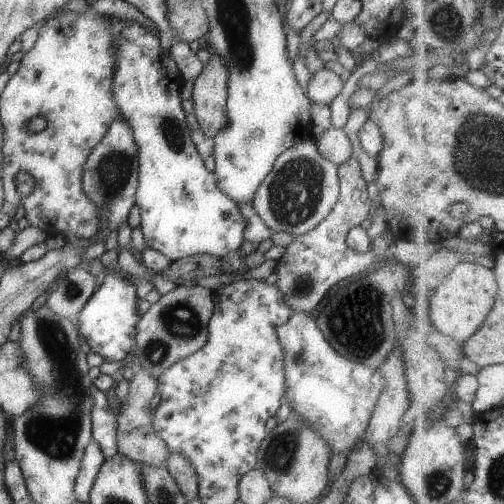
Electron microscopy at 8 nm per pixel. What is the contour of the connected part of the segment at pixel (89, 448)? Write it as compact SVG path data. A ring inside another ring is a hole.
M91 439L85 446L85 450L83 450L83 456L81 456L79 470L74 482L72 495L76 502L88 502L89 490L93 486L97 471L103 461L104 458L101 450L99 450L99 444Z

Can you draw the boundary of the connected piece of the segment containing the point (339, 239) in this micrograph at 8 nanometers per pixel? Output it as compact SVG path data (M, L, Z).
M349 156L337 167L338 197L333 208L323 220L319 221L319 224L295 236L293 242L285 247L285 252L275 263L274 272L277 273L277 281L274 285L279 288L283 302L291 308L293 313L308 314L333 284L341 280L346 283L363 274L371 263L377 263L372 251L358 253L345 244L349 229L359 225L359 222L368 216L367 210L369 210L370 202L365 190L368 184L363 180L359 162L355 156Z

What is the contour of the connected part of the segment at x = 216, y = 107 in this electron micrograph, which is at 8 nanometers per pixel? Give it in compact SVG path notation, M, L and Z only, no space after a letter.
M215 52L193 80L189 98L195 120L199 123L200 136L211 139L226 121L224 106L227 98L227 68Z

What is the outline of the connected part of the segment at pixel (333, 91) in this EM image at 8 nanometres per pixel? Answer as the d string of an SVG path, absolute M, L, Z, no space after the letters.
M323 67L309 78L305 94L310 102L328 105L341 92L343 83L339 73Z

